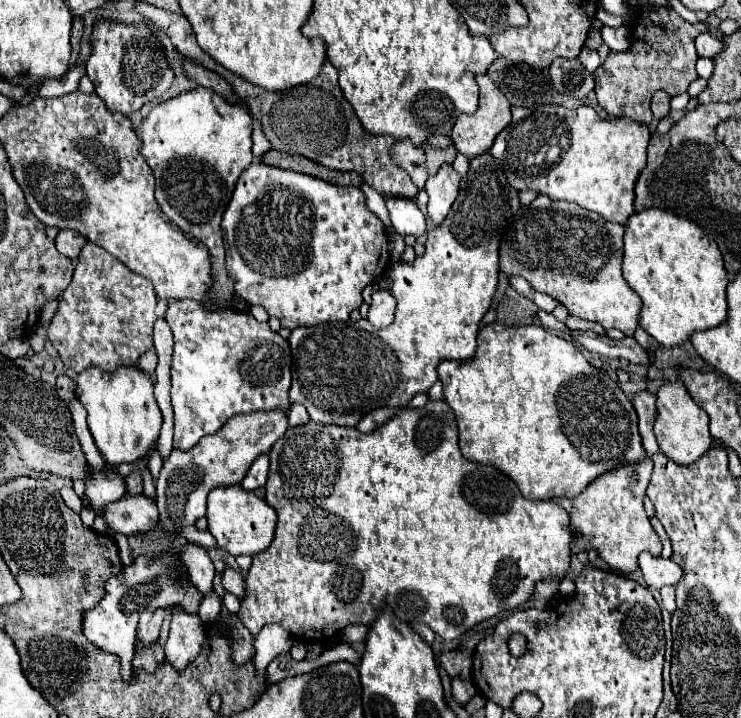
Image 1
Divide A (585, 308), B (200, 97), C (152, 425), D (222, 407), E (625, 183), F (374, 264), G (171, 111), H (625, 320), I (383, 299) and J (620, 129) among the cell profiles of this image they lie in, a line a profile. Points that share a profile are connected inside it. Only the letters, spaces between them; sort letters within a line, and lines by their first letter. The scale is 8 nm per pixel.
A H
B G
C
D
E J
F
I

